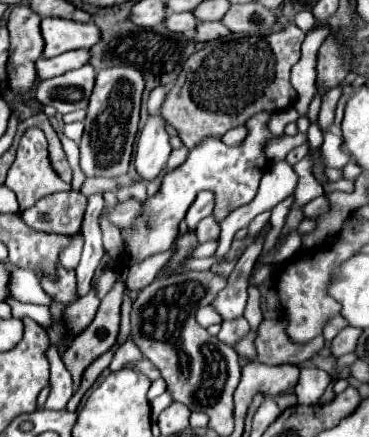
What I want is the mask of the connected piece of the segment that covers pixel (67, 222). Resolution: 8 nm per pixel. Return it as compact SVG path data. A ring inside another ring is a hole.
M77 191L53 193L39 199L33 207L25 209L21 219L35 231L73 235L79 231L87 207L87 197Z

